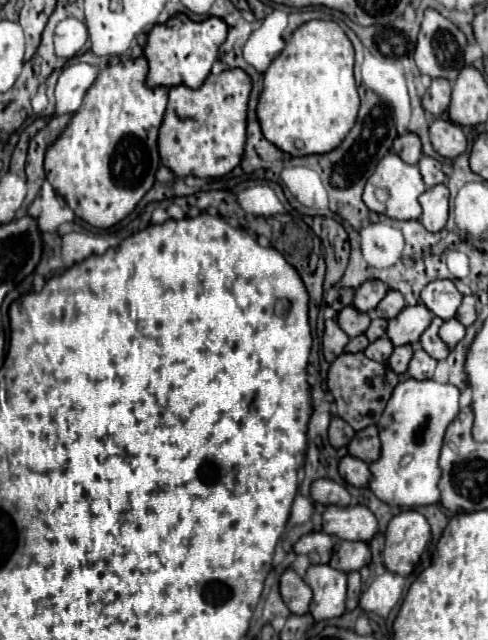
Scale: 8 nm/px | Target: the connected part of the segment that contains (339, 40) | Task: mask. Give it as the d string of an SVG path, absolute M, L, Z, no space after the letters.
M310 20L286 42L286 48L264 72L258 120L264 136L290 156L326 154L352 130L360 108L354 82L354 48L332 20Z

